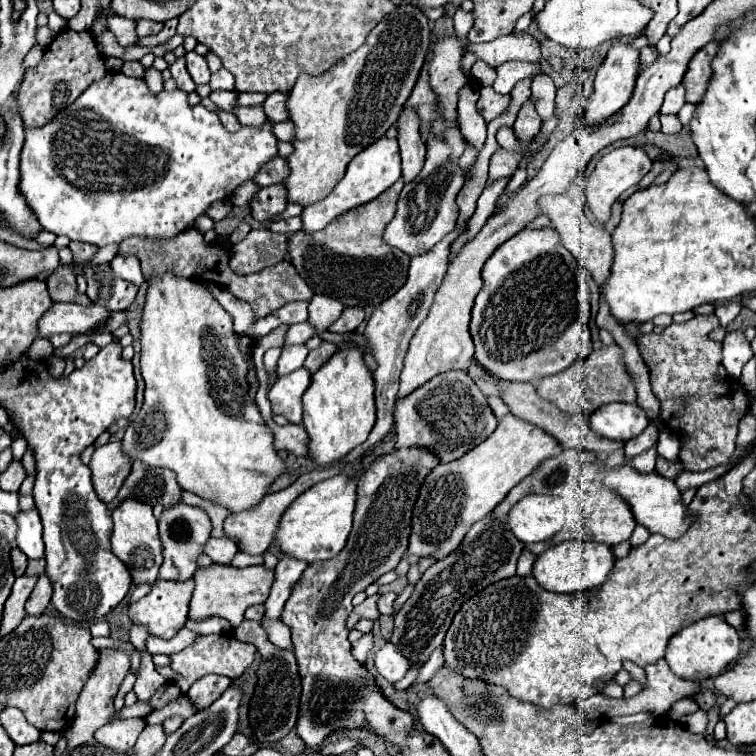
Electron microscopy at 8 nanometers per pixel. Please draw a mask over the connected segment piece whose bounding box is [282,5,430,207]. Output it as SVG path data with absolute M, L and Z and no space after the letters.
M398 5L396 11L392 11L378 23L378 27L368 35L366 43L360 49L340 59L340 63L336 63L336 67L326 71L322 77L300 75L294 89L288 93L286 101L286 111L294 123L294 139L290 141L294 151L286 159L290 167L290 179L286 179L282 185L288 191L290 203L308 207L328 197L328 193L344 177L350 159L358 155L364 147L372 145L374 141L386 135L388 127L396 123L402 105L406 103L418 81L418 75L422 71L428 53L428 45L430 45L430 27L426 15L422 15L422 11L418 11L416 7Z

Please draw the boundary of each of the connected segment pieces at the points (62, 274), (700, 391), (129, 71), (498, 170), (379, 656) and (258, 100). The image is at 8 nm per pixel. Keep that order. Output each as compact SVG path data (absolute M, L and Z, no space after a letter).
M58 265L56 273L52 273L52 279L46 281L50 297L54 301L74 301L74 303L90 303L88 297L80 297L76 293L76 275L72 273L70 265Z
M714 313L694 315L686 323L672 323L670 327L664 329L664 333L648 333L638 341L638 349L644 357L644 361L652 369L652 375L650 375L652 391L656 393L656 397L662 403L662 411L660 411L662 423L666 423L666 427L676 433L680 431L678 435L688 437L688 441L690 441L690 443L684 443L680 449L680 459L688 471L706 471L706 469L728 463L728 459L732 457L732 453L736 449L738 423L746 415L748 405L750 405L748 393L744 393L742 385L736 379L732 379L730 383L714 381L716 369L722 363L722 343L708 339L708 333L718 325L720 323Z
M126 61L120 71L122 71L124 75L128 75L128 77L142 77L146 69L140 65L140 61Z
M498 149L494 151L492 159L490 159L490 181L496 181L500 177L510 177L514 175L514 171L518 169L520 161L522 161L522 153L514 153L514 151L506 151L506 149Z
M386 643L374 657L374 665L378 669L378 673L388 681L388 683L396 683L398 679L402 679L408 671L408 661L402 659L400 651L396 651L396 647L392 647L390 643Z
M238 93L238 105L255 106L261 105L266 100L264 93Z

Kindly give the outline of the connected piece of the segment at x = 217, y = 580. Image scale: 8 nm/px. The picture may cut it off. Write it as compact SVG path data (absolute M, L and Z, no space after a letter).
M212 565L208 569L198 569L194 575L196 589L190 601L190 619L206 619L206 617L224 617L232 627L238 627L244 619L244 611L250 605L264 603L270 595L270 587L274 583L274 571L264 565L252 565L246 569L234 569L230 565Z

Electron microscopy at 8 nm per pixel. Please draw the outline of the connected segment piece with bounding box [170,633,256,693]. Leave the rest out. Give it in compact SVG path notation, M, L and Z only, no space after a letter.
M216 633L216 635L198 637L190 647L182 649L176 655L170 655L170 667L176 673L176 679L172 683L180 689L180 693L186 693L190 689L190 685L206 673L224 675L224 677L230 677L234 681L252 665L254 651L256 649L250 643L238 641L232 633Z

